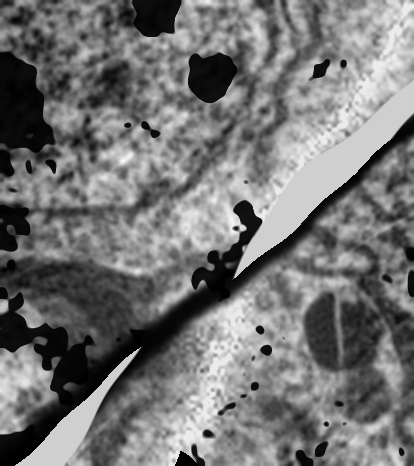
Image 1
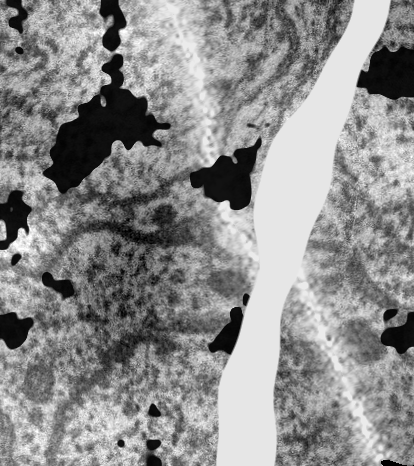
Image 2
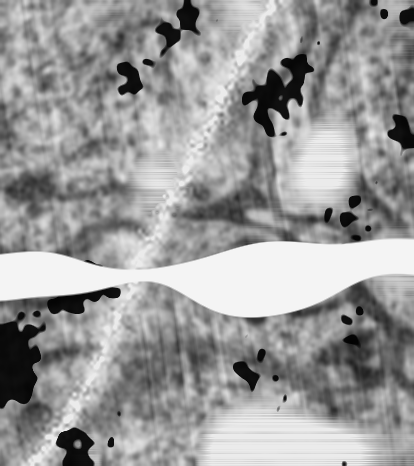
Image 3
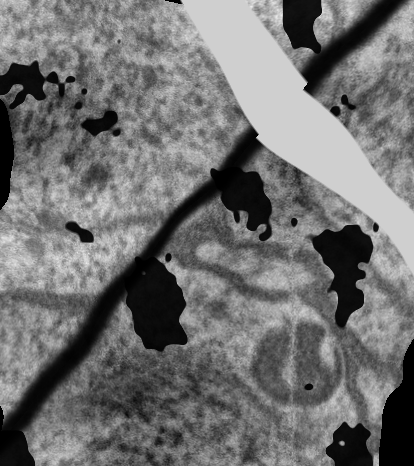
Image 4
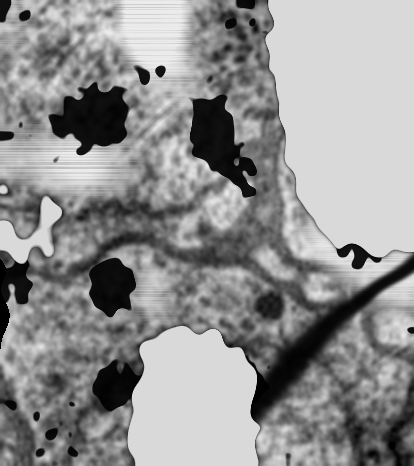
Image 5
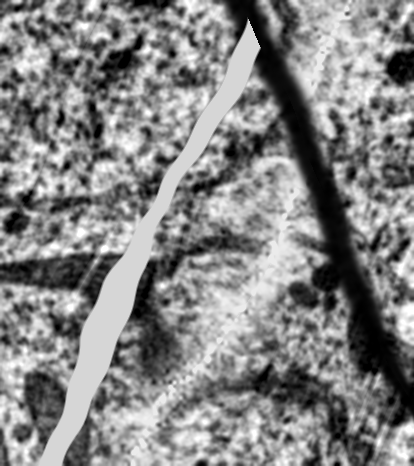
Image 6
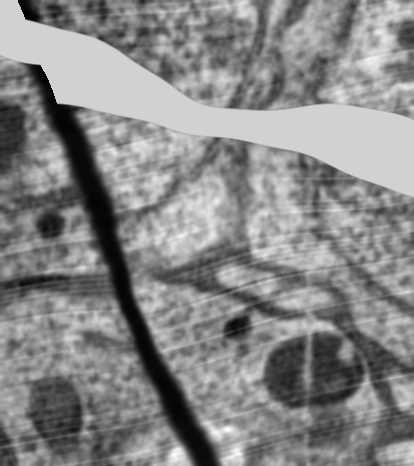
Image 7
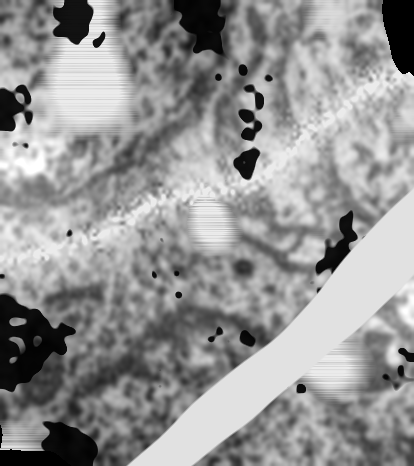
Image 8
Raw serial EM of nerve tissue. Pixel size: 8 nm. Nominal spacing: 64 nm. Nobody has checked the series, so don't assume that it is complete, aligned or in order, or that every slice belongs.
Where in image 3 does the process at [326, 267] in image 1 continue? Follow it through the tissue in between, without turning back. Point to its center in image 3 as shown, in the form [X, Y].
[319, 235]

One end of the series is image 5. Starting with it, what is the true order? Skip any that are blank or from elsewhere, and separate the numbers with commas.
5, 2, 3, 8, 4, 7, 6, 1

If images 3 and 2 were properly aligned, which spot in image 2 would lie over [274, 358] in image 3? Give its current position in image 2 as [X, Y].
[292, 349]

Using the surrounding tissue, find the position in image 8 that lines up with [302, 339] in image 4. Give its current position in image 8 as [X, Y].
[369, 343]

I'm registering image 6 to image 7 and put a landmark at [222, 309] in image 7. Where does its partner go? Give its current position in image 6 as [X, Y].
[307, 256]

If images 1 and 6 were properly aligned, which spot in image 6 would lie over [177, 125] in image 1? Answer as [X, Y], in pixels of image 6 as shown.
[193, 111]

